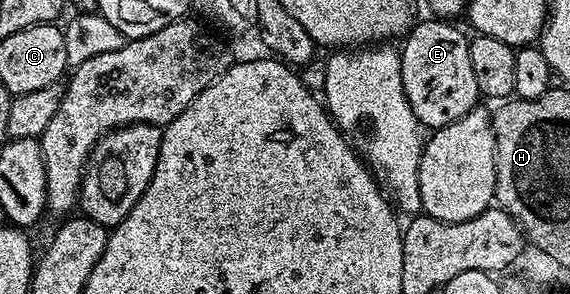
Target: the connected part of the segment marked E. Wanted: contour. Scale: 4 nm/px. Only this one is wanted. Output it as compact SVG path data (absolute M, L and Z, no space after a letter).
M440 17L427 18L428 19L422 20L421 23L419 20L419 22L417 22L415 26L409 30L408 34L403 36L402 44L404 43L404 47L401 46L399 48L399 53L400 64L402 65L402 85L404 86L404 95L410 101L410 109L414 109L416 120L419 121L420 124L428 129L435 129L438 127L445 127L447 123L458 121L458 117L462 117L466 113L470 113L472 111L472 108L481 102L482 96L480 90L478 89L478 81L474 77L474 69L470 66L470 49L468 48L468 44L470 42L469 36L467 34L464 36L463 33L460 32L454 24L452 24L455 22L445 21Z

